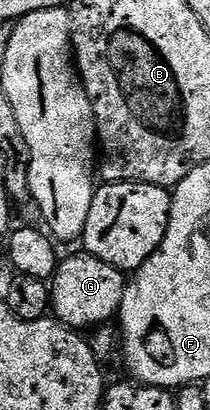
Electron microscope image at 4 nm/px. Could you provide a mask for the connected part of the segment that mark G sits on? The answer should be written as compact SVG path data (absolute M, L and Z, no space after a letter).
M78 252L72 258L64 257L55 270L54 278L50 279L51 310L54 317L64 326L70 326L80 332L86 331L86 326L98 328L110 323L116 317L121 308L121 300L127 291L128 279L124 271L119 270L113 264L105 264L105 260L97 260L97 256L86 252Z

